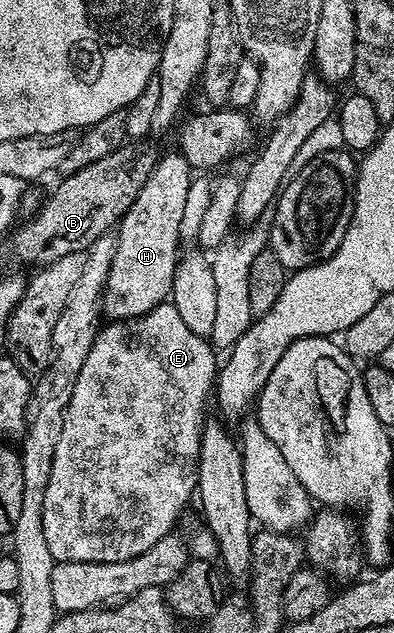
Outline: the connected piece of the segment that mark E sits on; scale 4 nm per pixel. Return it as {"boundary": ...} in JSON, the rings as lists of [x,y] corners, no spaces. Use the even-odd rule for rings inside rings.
{"boundary":[[[164,303],[164,304],[161,304],[161,305],[158,305],[158,306],[157,306],[157,307],[153,307],[153,311],[149,311],[149,312],[148,312],[148,313],[146,313],[146,314],[145,314],[145,315],[141,315],[141,316],[140,316],[140,317],[134,317],[134,318],[133,318],[133,319],[125,319],[125,320],[124,320],[124,321],[111,321],[111,322],[110,322],[110,323],[107,323],[107,324],[104,324],[104,325],[103,325],[103,326],[102,326],[102,328],[100,328],[100,329],[99,329],[99,331],[98,331],[98,337],[97,337],[97,338],[96,338],[96,340],[95,340],[95,342],[94,342],[94,343],[93,343],[93,345],[92,345],[92,350],[91,350],[91,351],[89,351],[89,355],[87,355],[87,356],[86,356],[86,358],[85,358],[85,363],[83,363],[83,364],[82,364],[82,368],[81,368],[81,373],[80,373],[80,375],[79,375],[79,376],[78,376],[78,378],[77,378],[77,385],[76,385],[76,387],[75,387],[75,388],[74,388],[74,390],[73,390],[73,397],[72,397],[72,398],[71,398],[71,399],[70,399],[70,401],[69,401],[69,405],[68,405],[68,407],[67,407],[67,410],[66,410],[66,411],[65,411],[65,413],[64,413],[64,423],[63,423],[63,424],[62,424],[62,426],[61,426],[61,435],[59,435],[59,436],[58,436],[58,442],[57,442],[57,449],[56,449],[56,451],[55,451],[55,452],[54,452],[54,454],[53,454],[53,467],[52,467],[52,470],[51,470],[51,472],[50,472],[50,478],[49,478],[49,485],[48,485],[48,487],[46,487],[46,488],[45,488],[45,505],[44,505],[44,531],[45,531],[45,538],[46,538],[46,542],[47,542],[47,543],[49,543],[49,551],[51,551],[51,552],[52,552],[52,555],[53,555],[53,557],[54,557],[54,558],[56,558],[56,559],[66,559],[66,560],[69,560],[69,561],[104,561],[104,562],[105,562],[105,563],[117,563],[117,562],[118,562],[118,561],[124,561],[124,560],[125,560],[125,559],[133,559],[133,558],[134,558],[134,557],[136,557],[136,556],[137,556],[137,555],[141,555],[141,554],[142,554],[142,553],[144,553],[144,552],[145,552],[145,551],[149,551],[149,547],[153,547],[153,546],[154,546],[154,545],[155,545],[155,544],[157,544],[157,543],[158,543],[158,541],[160,541],[160,540],[161,540],[161,539],[165,539],[165,535],[166,535],[166,534],[167,534],[167,533],[170,533],[170,532],[172,532],[172,530],[174,530],[174,529],[175,529],[175,528],[176,528],[176,526],[175,526],[175,520],[177,520],[177,519],[178,519],[178,517],[179,517],[179,511],[180,511],[180,510],[181,510],[181,509],[182,509],[182,508],[183,508],[183,507],[184,507],[184,506],[185,506],[185,505],[186,505],[186,503],[187,503],[187,500],[189,500],[189,499],[190,499],[190,497],[191,497],[191,500],[192,500],[192,497],[193,497],[193,494],[194,494],[194,493],[195,493],[195,492],[196,492],[196,489],[197,489],[197,471],[198,471],[198,470],[199,470],[199,452],[200,452],[200,451],[201,451],[201,435],[202,435],[202,434],[203,434],[203,427],[204,427],[204,424],[205,424],[205,416],[204,416],[204,417],[203,417],[203,408],[205,408],[205,407],[206,407],[206,405],[207,405],[207,401],[208,401],[208,405],[209,405],[209,398],[210,398],[210,397],[211,397],[211,396],[212,396],[212,393],[213,393],[213,386],[214,386],[214,383],[215,383],[215,379],[216,379],[216,376],[217,376],[217,360],[216,360],[216,361],[215,361],[215,356],[217,356],[217,353],[216,353],[216,350],[215,350],[215,349],[214,349],[214,348],[213,348],[213,346],[212,346],[212,344],[211,344],[211,342],[210,342],[210,340],[208,340],[208,338],[205,338],[205,337],[198,337],[198,336],[197,336],[197,335],[193,335],[193,331],[189,331],[189,327],[185,327],[185,322],[184,322],[184,320],[182,320],[182,319],[181,319],[181,315],[177,315],[177,307],[176,307],[176,306],[175,306],[175,305],[173,305],[173,304],[170,304],[170,303]]]}

